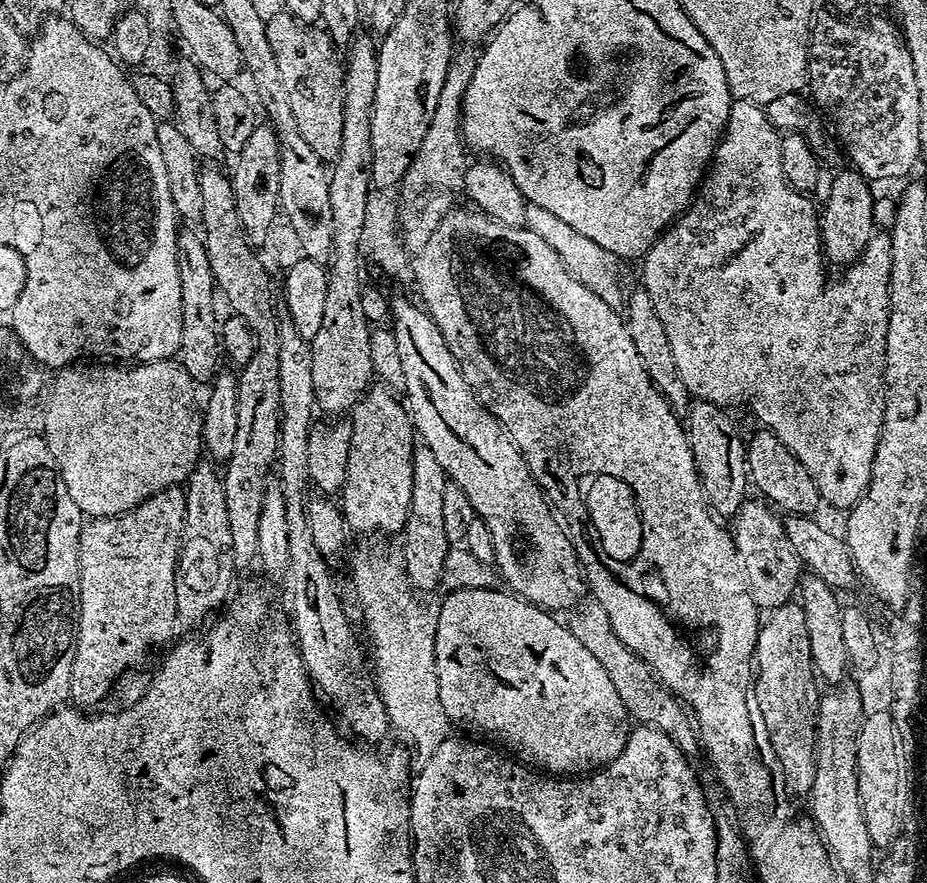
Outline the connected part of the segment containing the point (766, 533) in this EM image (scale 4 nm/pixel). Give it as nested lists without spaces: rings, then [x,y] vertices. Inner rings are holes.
[[[745,498],[736,515],[731,517],[730,535],[746,566],[746,578],[750,582],[757,608],[771,610],[789,603],[797,595],[797,584],[802,577],[802,561],[786,534],[781,513],[771,503],[755,499]]]

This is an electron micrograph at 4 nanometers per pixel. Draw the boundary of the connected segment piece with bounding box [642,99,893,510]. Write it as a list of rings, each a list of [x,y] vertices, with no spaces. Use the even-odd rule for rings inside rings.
[[[733,99],[732,108],[729,110],[728,124],[724,128],[724,135],[720,137],[719,144],[716,145],[716,155],[712,157],[710,171],[707,173],[706,179],[701,183],[693,201],[688,205],[686,211],[657,239],[656,243],[643,253],[644,260],[644,280],[642,287],[648,291],[650,298],[654,302],[654,310],[658,314],[658,318],[662,318],[662,326],[666,326],[666,338],[670,338],[670,350],[674,350],[674,366],[678,366],[678,374],[682,378],[682,382],[687,386],[689,393],[693,397],[709,400],[721,406],[732,406],[728,404],[749,404],[752,412],[761,420],[763,427],[767,431],[772,432],[791,452],[802,462],[802,466],[806,466],[806,470],[810,470],[810,476],[814,478],[814,482],[820,491],[820,499],[825,505],[833,504],[836,508],[851,509],[868,491],[868,484],[872,481],[872,463],[874,462],[874,454],[878,446],[878,438],[880,437],[880,427],[884,421],[884,393],[886,391],[884,385],[876,387],[876,372],[884,375],[884,343],[886,342],[886,334],[888,333],[888,287],[890,286],[890,278],[892,277],[892,237],[891,235],[874,234],[870,238],[868,245],[864,247],[864,252],[860,259],[847,265],[844,280],[840,280],[837,284],[828,284],[824,288],[824,268],[822,263],[822,241],[820,239],[820,222],[821,217],[818,215],[817,205],[814,203],[811,195],[799,192],[792,188],[788,179],[784,176],[784,171],[780,165],[780,138],[781,133],[777,127],[771,123],[765,109],[759,104],[752,103],[751,100]],[[832,360],[836,360],[836,368],[844,368],[844,364],[848,364],[848,368],[844,368],[844,376],[836,376],[836,380],[824,380],[824,376],[820,376],[820,372],[824,372],[824,364],[832,364]],[[856,372],[860,372],[860,380],[864,380],[864,372],[868,372],[868,384],[860,384],[860,392],[852,392],[852,396],[840,396],[840,392],[844,392],[844,388],[848,388],[848,384],[852,384],[852,380],[856,380]]]

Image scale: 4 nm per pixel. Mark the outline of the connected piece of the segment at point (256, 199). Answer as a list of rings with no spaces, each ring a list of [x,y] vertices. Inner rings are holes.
[[[266,122],[257,123],[246,146],[240,149],[236,168],[230,174],[239,222],[245,230],[245,235],[256,244],[264,240],[266,230],[270,228],[280,206],[280,143],[273,125]]]

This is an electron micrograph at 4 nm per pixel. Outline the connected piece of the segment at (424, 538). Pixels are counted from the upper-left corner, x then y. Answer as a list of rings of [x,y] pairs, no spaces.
[[[422,442],[417,443],[412,449],[412,466],[414,480],[410,485],[409,510],[402,529],[402,537],[404,536],[402,563],[413,589],[423,593],[422,591],[432,591],[440,576],[442,580],[445,575],[444,563],[448,557],[450,541],[446,536],[445,522],[442,519],[442,497],[449,479],[434,450],[430,450],[430,446]]]

